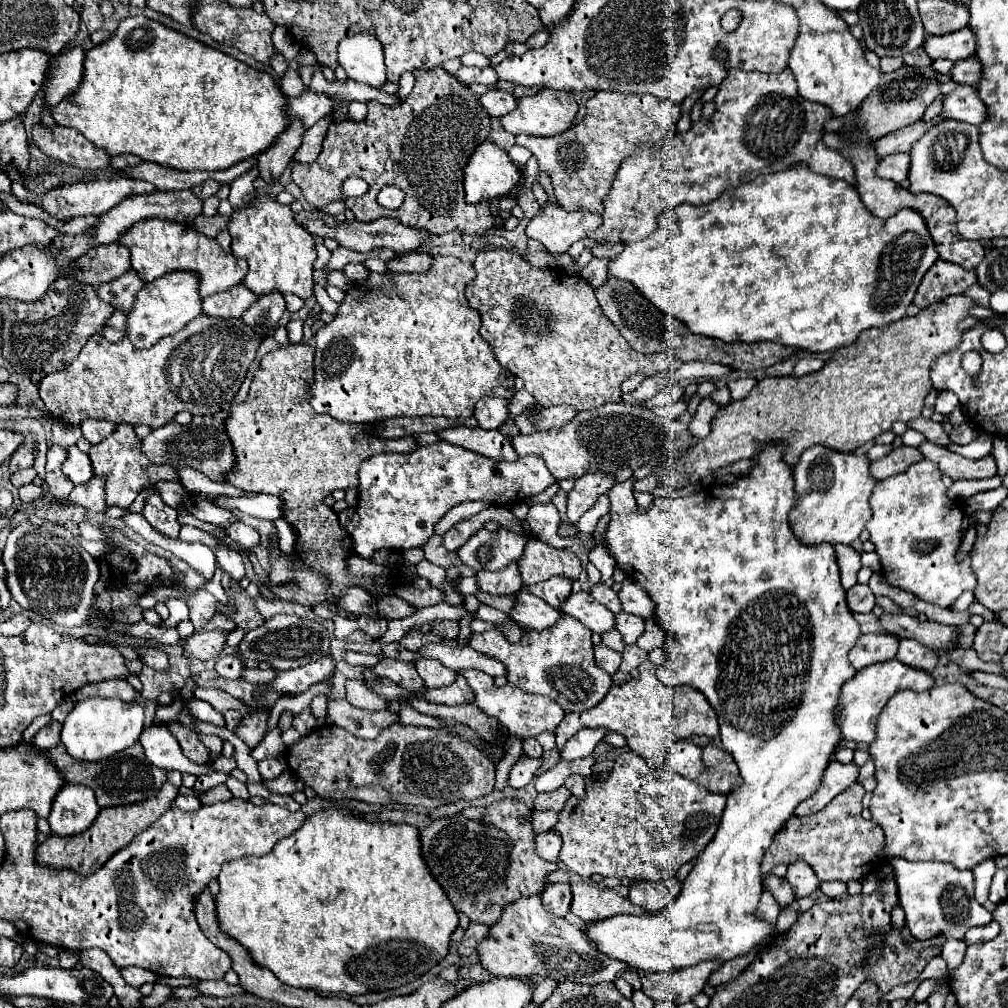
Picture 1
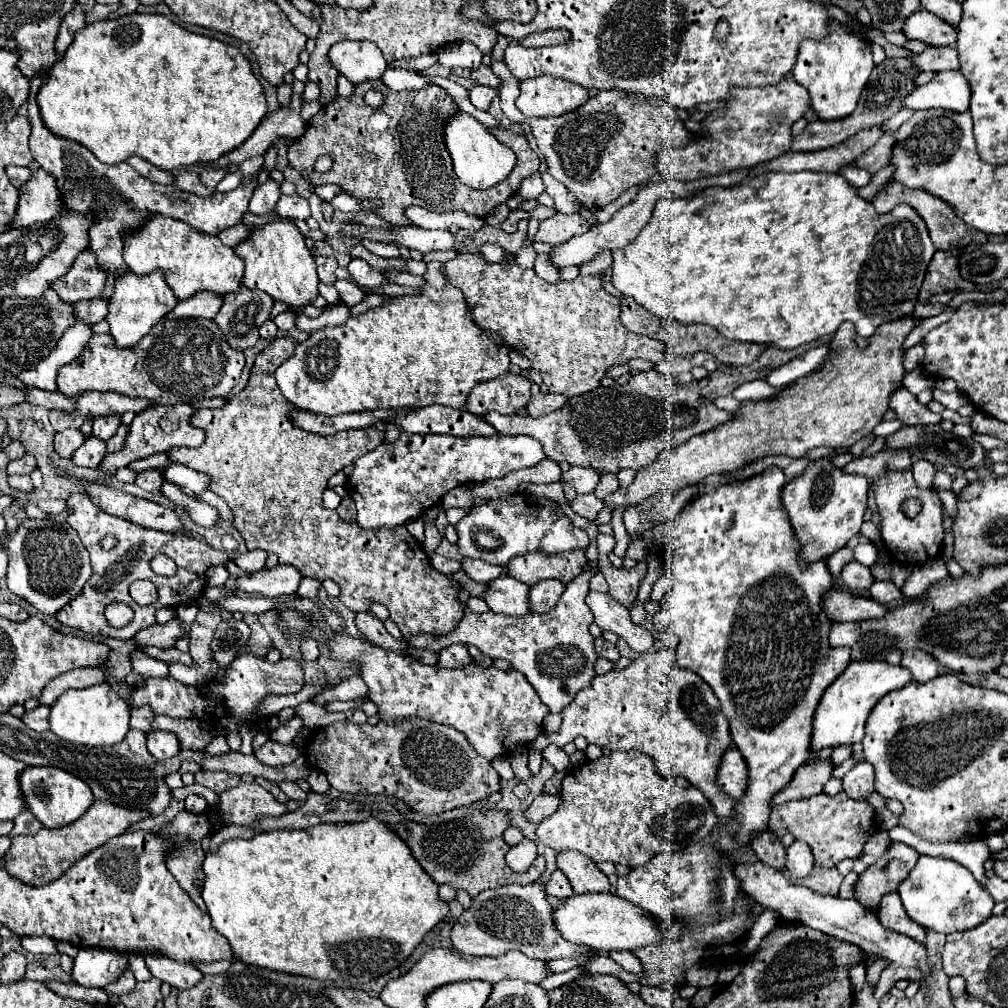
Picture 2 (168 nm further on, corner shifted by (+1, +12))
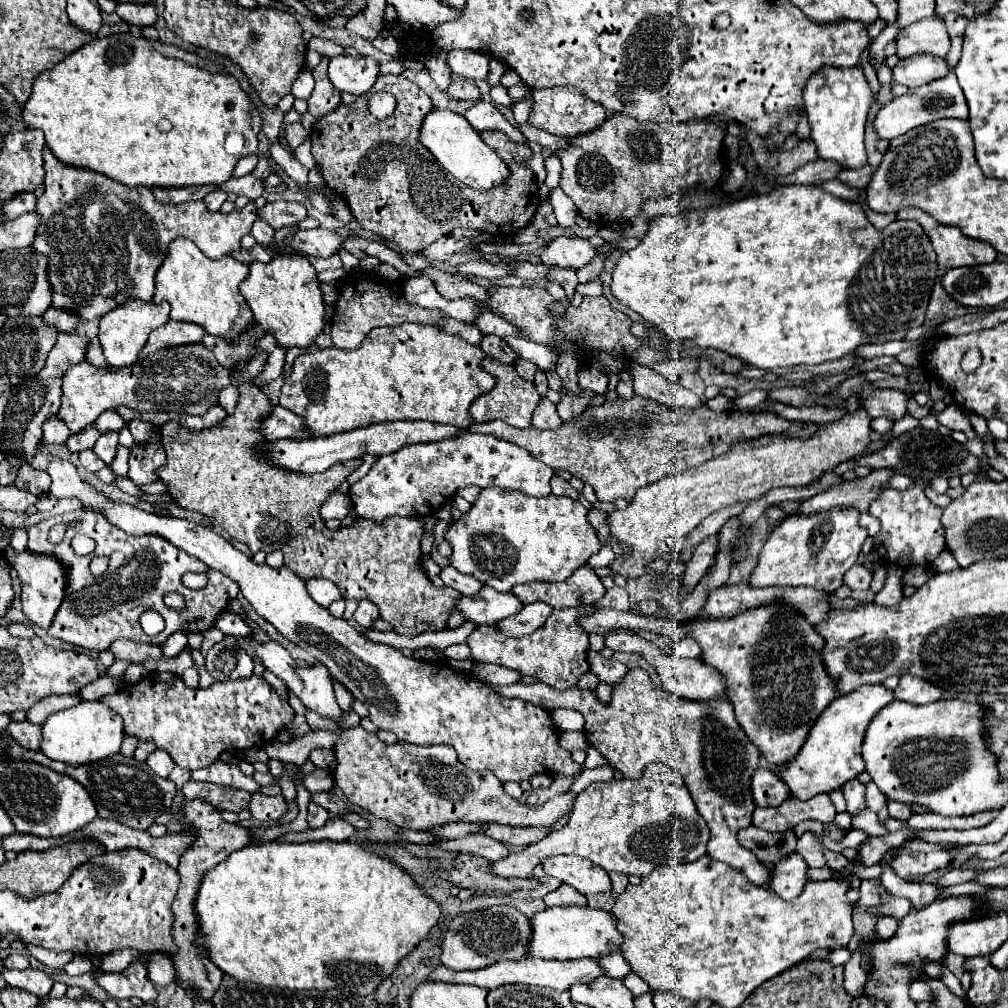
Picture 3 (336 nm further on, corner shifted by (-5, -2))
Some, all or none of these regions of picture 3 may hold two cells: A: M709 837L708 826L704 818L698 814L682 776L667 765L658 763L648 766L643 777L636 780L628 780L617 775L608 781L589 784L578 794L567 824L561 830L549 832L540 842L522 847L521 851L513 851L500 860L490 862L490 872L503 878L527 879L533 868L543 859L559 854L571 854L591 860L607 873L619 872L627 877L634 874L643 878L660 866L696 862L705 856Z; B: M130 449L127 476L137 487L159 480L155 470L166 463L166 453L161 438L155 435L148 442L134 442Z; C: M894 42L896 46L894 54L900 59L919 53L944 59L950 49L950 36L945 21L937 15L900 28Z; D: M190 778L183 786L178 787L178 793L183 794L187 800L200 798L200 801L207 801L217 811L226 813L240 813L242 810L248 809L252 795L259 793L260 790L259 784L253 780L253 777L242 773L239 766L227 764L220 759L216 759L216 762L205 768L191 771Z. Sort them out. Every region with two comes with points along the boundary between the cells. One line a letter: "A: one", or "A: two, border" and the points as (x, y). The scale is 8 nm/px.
A: one
B: one
C: one
D: two, border (190, 780), (195, 779), (231, 785), (249, 791), (252, 794)

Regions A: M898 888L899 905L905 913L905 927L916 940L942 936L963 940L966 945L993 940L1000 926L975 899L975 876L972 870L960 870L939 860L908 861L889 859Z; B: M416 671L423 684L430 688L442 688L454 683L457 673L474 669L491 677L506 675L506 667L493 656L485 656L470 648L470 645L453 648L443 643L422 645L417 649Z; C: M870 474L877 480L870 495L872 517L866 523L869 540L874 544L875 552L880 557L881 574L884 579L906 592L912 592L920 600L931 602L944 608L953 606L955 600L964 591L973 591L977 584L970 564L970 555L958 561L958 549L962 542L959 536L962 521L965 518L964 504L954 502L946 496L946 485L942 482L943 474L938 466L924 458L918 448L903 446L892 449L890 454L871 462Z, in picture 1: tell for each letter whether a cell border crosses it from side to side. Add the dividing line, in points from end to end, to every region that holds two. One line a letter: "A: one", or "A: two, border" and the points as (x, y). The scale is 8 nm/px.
A: two, border (992, 918), (986, 925), (972, 927), (964, 935), (963, 939)
B: two, border (430, 658), (436, 658), (456, 673)
C: two, border (924, 458), (897, 473), (877, 481)

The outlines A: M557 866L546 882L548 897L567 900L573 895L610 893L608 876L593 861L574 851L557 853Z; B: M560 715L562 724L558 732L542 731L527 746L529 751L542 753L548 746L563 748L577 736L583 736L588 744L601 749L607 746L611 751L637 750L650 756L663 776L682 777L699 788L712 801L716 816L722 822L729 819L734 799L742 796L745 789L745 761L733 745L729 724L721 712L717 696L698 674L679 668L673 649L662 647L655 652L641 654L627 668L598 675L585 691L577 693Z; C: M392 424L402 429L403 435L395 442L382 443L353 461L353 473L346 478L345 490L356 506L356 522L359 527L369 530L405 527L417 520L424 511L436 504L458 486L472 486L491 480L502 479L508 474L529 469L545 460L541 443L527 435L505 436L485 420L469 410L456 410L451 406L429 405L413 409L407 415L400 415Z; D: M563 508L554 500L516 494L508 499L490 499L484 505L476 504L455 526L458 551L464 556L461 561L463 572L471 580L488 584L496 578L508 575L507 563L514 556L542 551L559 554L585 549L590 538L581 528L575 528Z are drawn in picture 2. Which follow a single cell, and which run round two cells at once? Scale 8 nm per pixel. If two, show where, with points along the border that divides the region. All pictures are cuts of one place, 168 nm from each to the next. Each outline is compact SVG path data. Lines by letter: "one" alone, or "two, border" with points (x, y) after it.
A: two, border (558, 870), (568, 880), (574, 894)
B: two, border (733, 747), (730, 746), (720, 756), (714, 775), (715, 783), (733, 799)
C: two, border (403, 433), (443, 433), (463, 437), (475, 435), (490, 437), (497, 435)
D: two, border (464, 557), (474, 557), (491, 564), (506, 565)

